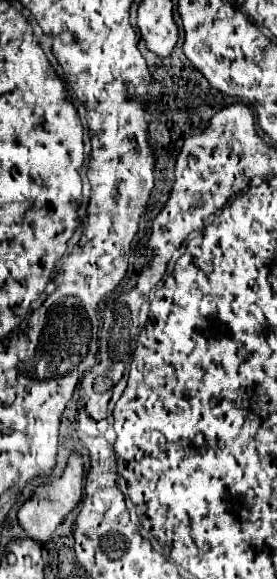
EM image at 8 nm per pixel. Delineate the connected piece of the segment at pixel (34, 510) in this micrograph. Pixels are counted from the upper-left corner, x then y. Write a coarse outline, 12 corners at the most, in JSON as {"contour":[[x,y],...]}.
{"contour":[[78,452],[64,474],[18,510],[32,540],[48,544],[82,500]]}

